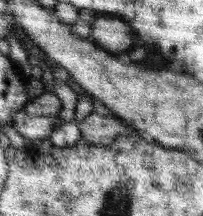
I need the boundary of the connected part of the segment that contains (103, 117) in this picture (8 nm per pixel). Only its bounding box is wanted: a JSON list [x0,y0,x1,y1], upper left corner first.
[67,77,137,146]

